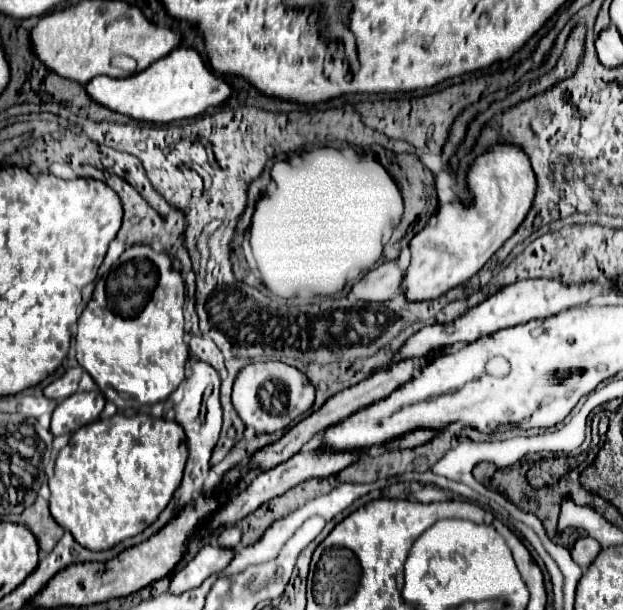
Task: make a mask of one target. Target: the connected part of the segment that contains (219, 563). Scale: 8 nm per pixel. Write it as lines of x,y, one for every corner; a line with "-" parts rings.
203,546
197,556
183,568
179,570
171,584
169,584
169,592
173,594
183,594
185,590
193,590
199,588
203,584
203,580
215,572
221,572
227,566
227,560
231,560
233,550
225,550
225,548
215,548
215,546

